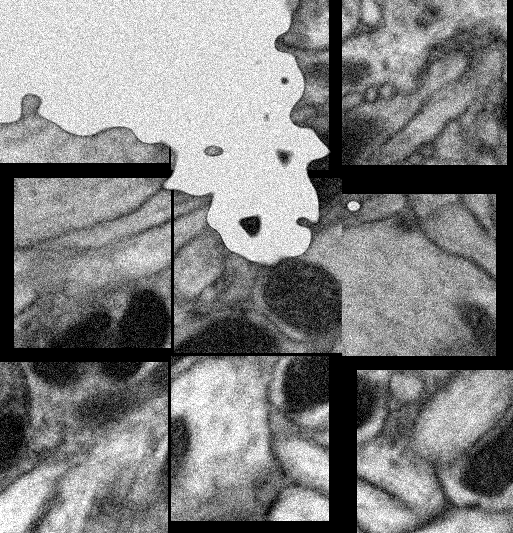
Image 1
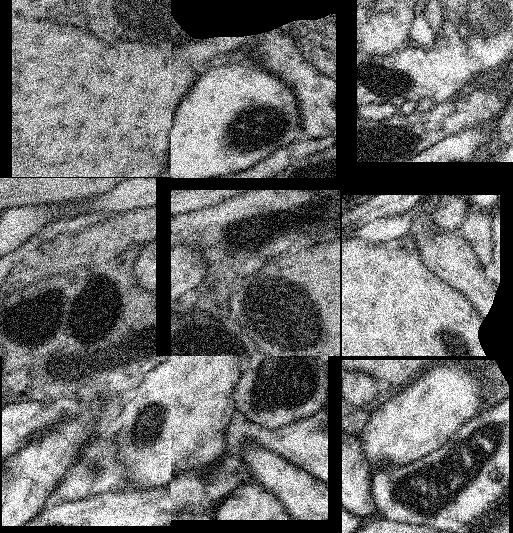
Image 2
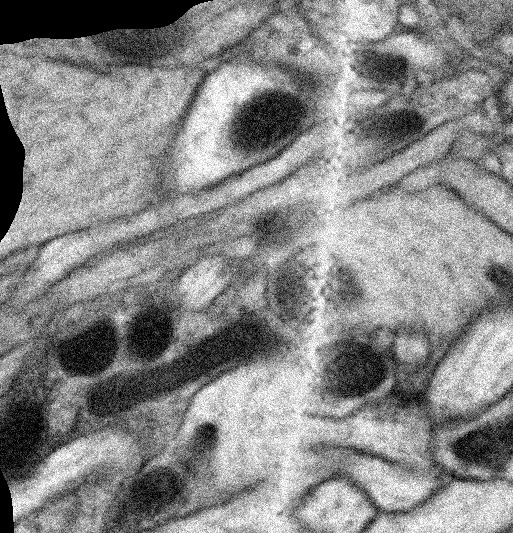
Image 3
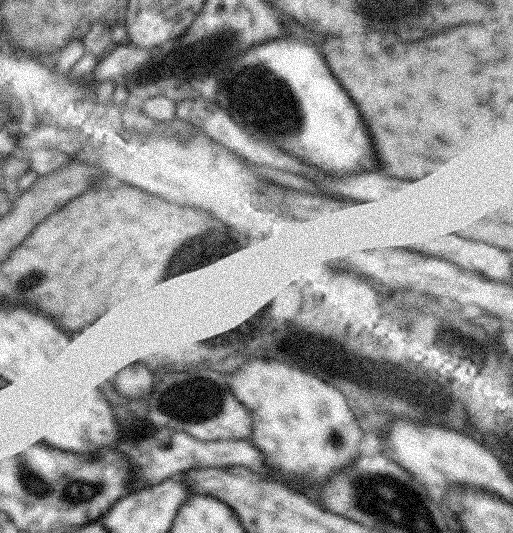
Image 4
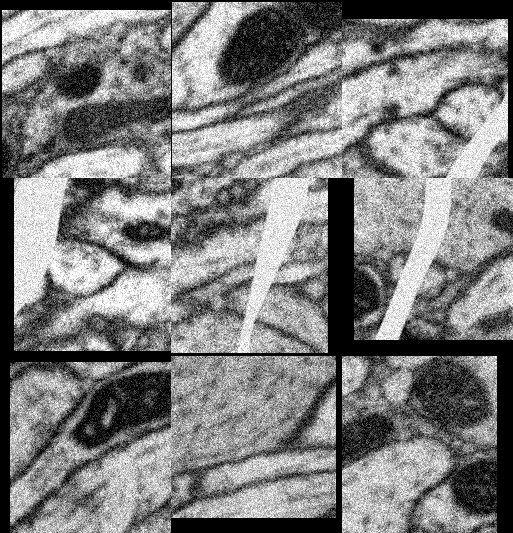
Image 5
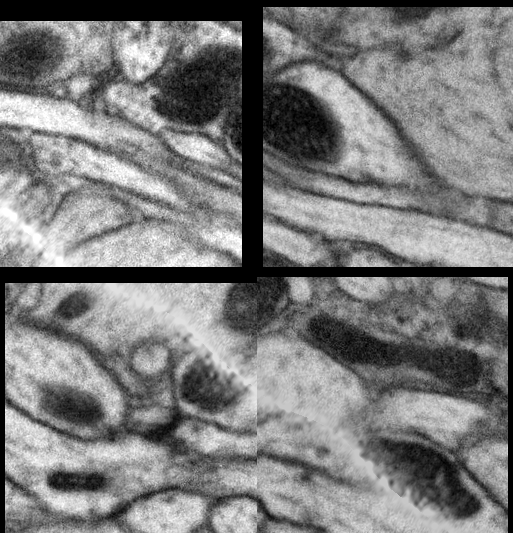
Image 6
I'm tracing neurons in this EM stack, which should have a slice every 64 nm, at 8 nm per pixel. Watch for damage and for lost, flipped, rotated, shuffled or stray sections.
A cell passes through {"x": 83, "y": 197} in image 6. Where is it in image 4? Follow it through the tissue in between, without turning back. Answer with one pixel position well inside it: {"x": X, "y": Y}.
{"x": 49, "y": 194}

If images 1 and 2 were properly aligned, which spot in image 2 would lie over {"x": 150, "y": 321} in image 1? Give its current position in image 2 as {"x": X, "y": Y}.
{"x": 102, "y": 304}

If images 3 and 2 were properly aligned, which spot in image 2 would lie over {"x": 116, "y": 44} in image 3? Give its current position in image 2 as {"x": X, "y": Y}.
{"x": 126, "y": 20}

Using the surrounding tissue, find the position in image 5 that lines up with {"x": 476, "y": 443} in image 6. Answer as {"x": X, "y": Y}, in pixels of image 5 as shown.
{"x": 69, "y": 371}

